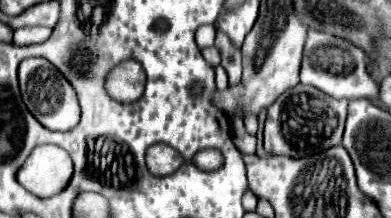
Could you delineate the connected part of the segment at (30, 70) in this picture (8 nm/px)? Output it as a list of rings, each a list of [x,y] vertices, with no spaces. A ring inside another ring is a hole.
[[[30,57],[24,59],[18,67],[18,79],[20,79],[20,91],[22,101],[26,103],[28,111],[46,127],[52,131],[70,131],[80,121],[80,105],[74,87],[64,79],[64,75],[42,57]]]

